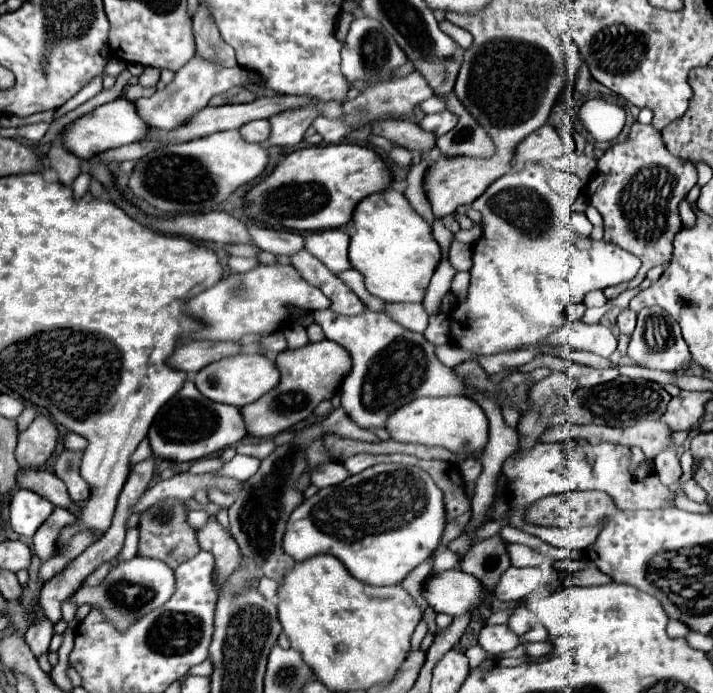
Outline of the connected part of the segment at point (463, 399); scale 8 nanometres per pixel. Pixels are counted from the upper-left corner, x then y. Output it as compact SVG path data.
M467 396L415 398L387 418L387 432L397 442L443 446L457 456L477 456L487 446L487 416L483 408Z

